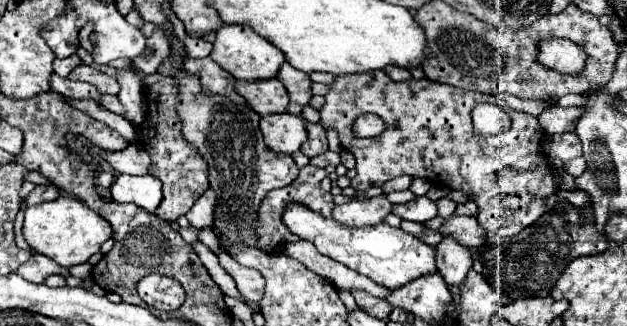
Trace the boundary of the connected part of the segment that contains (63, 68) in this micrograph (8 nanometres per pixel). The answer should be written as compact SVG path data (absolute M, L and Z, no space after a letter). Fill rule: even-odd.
M74 54L74 56L68 56L68 58L64 58L64 60L56 58L56 60L54 60L54 72L56 72L58 76L66 78L78 64L82 64L82 60L80 60L76 54Z

